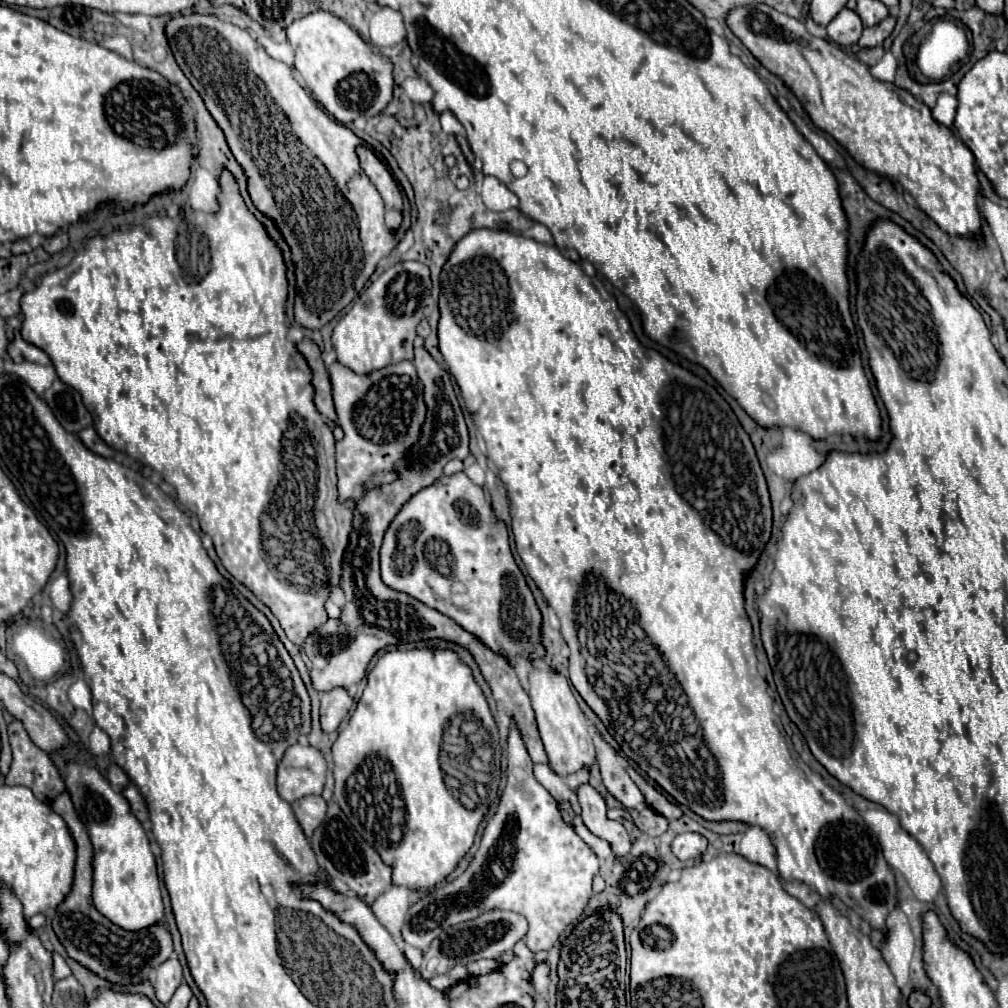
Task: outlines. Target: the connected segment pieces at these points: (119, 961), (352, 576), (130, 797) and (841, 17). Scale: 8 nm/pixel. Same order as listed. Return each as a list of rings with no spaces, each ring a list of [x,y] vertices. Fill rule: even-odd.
[[[63,792],[53,802],[51,808],[65,818],[67,826],[71,828],[71,834],[77,844],[77,864],[75,864],[75,884],[69,892],[69,896],[59,904],[53,916],[53,930],[61,944],[65,946],[67,954],[91,970],[93,974],[105,978],[111,984],[129,986],[139,984],[143,980],[149,980],[149,972],[157,966],[161,966],[165,960],[173,954],[173,942],[171,934],[165,930],[163,924],[155,924],[151,928],[139,930],[139,932],[127,932],[115,924],[111,924],[103,914],[97,912],[93,906],[93,844],[89,840],[87,828],[81,822],[81,818],[75,812],[75,806],[71,802],[71,794]]]
[[[415,348],[415,368],[425,384],[425,400],[427,400],[427,424],[423,426],[423,440],[419,440],[419,444],[411,448],[411,456],[407,456],[405,466],[395,468],[399,472],[399,480],[367,490],[363,498],[357,502],[353,514],[353,532],[343,558],[341,588],[347,596],[343,616],[339,620],[327,620],[327,624],[319,632],[313,632],[305,644],[305,654],[311,660],[313,686],[315,690],[331,690],[337,686],[351,688],[353,684],[365,678],[371,658],[387,646],[407,648],[407,646],[419,646],[421,642],[429,640],[453,642],[463,646],[477,662],[485,682],[493,692],[495,702],[501,702],[509,720],[517,724],[517,730],[521,732],[521,738],[527,746],[531,760],[549,762],[537,732],[529,696],[519,686],[515,668],[503,656],[491,652],[475,636],[459,628],[449,616],[425,606],[423,602],[419,602],[409,594],[389,588],[387,584],[383,584],[379,576],[379,548],[383,542],[383,534],[387,532],[389,524],[399,514],[403,504],[419,490],[431,486],[441,476],[443,466],[451,458],[457,456],[463,460],[469,454],[469,432],[457,396],[453,392],[449,374],[435,362],[435,358],[425,348]]]
[[[129,784],[127,788],[123,788],[123,796],[127,798],[129,806],[131,806],[131,812],[141,820],[141,822],[147,822],[149,820],[149,814],[147,814],[147,806],[145,806],[145,800],[141,796],[141,792]]]
[[[843,8],[827,26],[829,40],[833,40],[839,46],[857,44],[861,32],[863,32],[863,24],[861,24],[859,16],[849,8]]]

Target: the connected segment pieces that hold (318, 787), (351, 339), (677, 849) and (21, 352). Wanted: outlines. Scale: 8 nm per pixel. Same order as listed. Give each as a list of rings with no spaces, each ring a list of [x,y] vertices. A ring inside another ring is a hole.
[[[293,744],[277,768],[277,790],[283,800],[293,802],[309,794],[321,794],[327,762],[313,746]]]
[[[399,262],[387,268],[337,322],[333,330],[337,360],[357,374],[371,374],[391,364],[413,360],[413,340],[417,338],[419,322],[425,318],[423,308],[429,282],[429,268],[421,262]]]
[[[687,832],[687,834],[679,834],[673,840],[673,852],[679,860],[691,860],[701,856],[707,850],[707,838],[703,838],[701,834],[695,832]]]
[[[15,330],[15,338],[13,338],[13,340],[9,342],[9,346],[7,346],[7,352],[9,352],[9,356],[13,358],[13,362],[29,360],[29,362],[37,362],[37,364],[51,364],[49,356],[47,356],[43,350],[35,348],[33,344],[27,344],[17,330]]]

